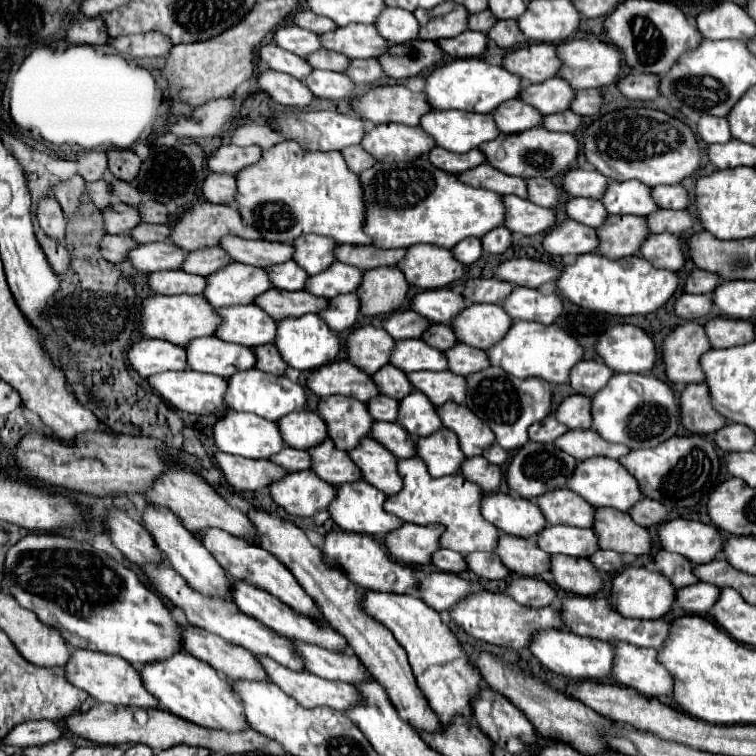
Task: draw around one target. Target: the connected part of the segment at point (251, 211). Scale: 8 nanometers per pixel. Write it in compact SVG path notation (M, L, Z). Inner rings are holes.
M283 141L275 147L271 147L269 151L263 153L261 161L257 161L255 165L249 165L247 169L243 169L241 173L237 173L237 203L239 203L239 213L243 217L243 221L255 229L259 229L263 233L263 239L267 241L281 241L281 243L293 243L297 237L307 235L307 233L315 233L315 235L325 235L325 237L333 237L337 243L351 243L351 245L371 245L373 241L369 241L369 235L363 231L365 225L365 201L361 201L361 181L357 181L357 173L353 173L347 165L345 159L341 157L339 151L307 151L303 149L297 141Z

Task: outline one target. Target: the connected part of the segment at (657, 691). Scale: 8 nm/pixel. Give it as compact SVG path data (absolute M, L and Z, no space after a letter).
M613 643L613 647L613 679L619 685L633 687L647 697L673 695L673 675L657 661L655 649L643 649L629 643Z

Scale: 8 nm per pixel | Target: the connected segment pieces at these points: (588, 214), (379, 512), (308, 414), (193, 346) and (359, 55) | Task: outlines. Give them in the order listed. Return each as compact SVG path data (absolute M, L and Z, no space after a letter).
M571 199L567 203L567 215L573 221L579 221L595 229L601 227L609 217L609 213L605 213L605 205L601 205L601 201L597 199Z
M355 481L355 483L347 483L337 487L337 497L335 501L329 505L329 513L333 517L333 521L343 529L343 531L351 531L351 533L363 533L363 535L387 535L393 529L399 529L405 521L399 521L397 515L387 513L383 509L383 503L387 501L387 495L381 493L379 489L375 489L373 485L369 485L367 481Z
M307 409L281 417L277 425L285 443L293 449L311 449L329 437L323 417Z
M199 337L187 347L189 367L201 373L231 377L233 373L253 369L253 351L241 345L221 341L219 337Z
M347 25L339 27L331 33L321 35L321 43L325 49L343 53L351 59L369 59L381 57L381 53L389 51L389 41L385 41L375 25Z

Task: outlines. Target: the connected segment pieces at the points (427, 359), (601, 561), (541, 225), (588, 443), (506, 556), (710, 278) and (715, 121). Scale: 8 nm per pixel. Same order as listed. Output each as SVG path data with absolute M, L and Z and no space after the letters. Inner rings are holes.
M421 339L397 341L397 347L393 349L389 363L403 369L405 373L423 371L423 369L429 369L429 371L449 369L445 361L445 353L441 353L439 349L433 349L431 345L425 345L425 341Z
M603 549L591 557L591 563L597 567L597 571L603 573L617 573L621 571L621 567L625 567L623 557L617 551L603 551Z
M505 195L503 201L507 207L505 227L511 229L513 233L523 233L523 235L547 233L557 223L555 211L549 207L533 205L531 201L513 195Z
M571 429L565 435L561 435L555 441L555 445L559 449L565 449L565 453L571 453L579 461L599 457L599 455L619 459L631 451L627 445L605 441L601 435L595 433L595 429Z
M501 535L495 553L517 575L539 577L549 573L549 553L539 549L533 539Z
M695 269L685 281L685 293L707 293L707 295L711 295L719 283L721 283L721 277L717 277L715 273Z
M701 117L697 123L697 135L705 141L705 143L725 143L731 141L733 135L729 133L729 121L725 121L725 117Z

